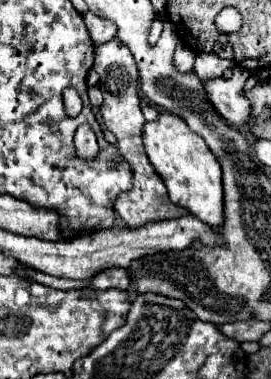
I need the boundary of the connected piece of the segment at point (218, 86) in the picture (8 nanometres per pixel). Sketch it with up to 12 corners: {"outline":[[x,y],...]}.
{"outline":[[249,70],[205,82],[207,98],[235,126],[247,126],[251,104],[243,92]]}

